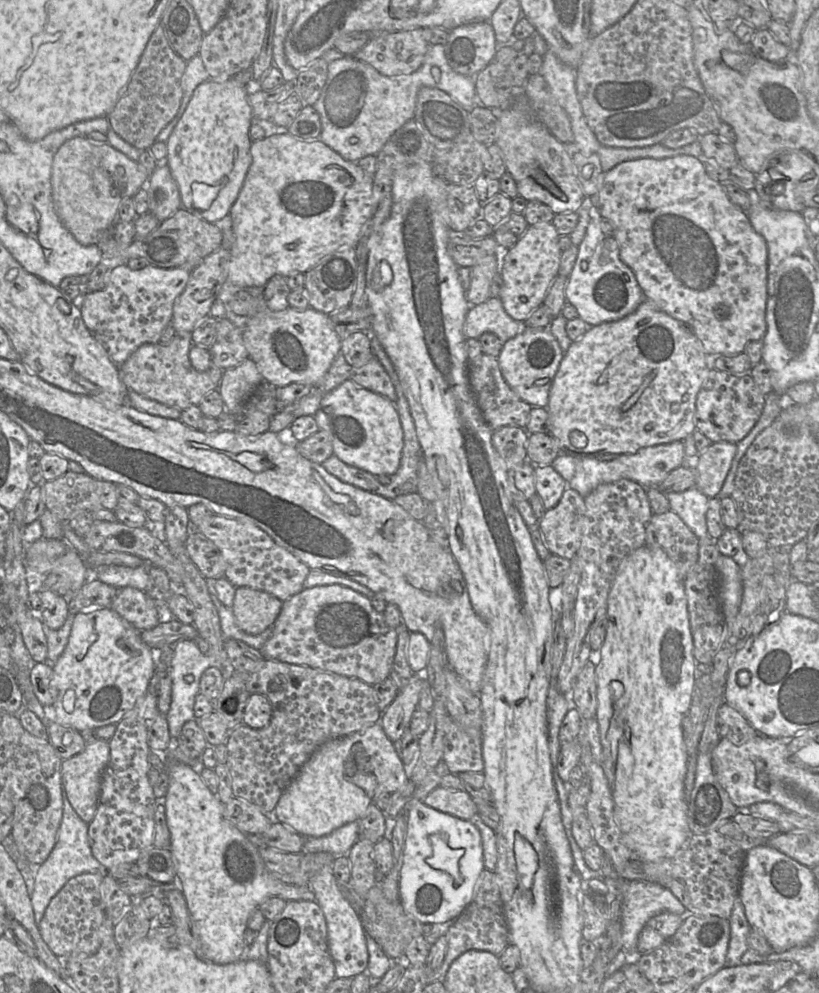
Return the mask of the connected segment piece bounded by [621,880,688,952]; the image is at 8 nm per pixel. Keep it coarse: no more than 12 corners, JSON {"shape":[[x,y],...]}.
{"shape":[[625,882],[623,949],[636,952],[641,930],[662,912],[686,908],[661,885]]}

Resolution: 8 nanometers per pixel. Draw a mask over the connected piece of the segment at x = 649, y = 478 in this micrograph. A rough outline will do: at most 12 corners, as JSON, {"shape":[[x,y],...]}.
{"shape":[[692,434],[612,460],[576,457],[568,487],[586,497],[629,479],[658,486],[696,460]]}

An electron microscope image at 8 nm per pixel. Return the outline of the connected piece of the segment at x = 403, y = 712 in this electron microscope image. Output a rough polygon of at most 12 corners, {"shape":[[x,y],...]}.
{"shape":[[413,674],[382,713],[380,724],[400,741],[418,708],[424,674]]}

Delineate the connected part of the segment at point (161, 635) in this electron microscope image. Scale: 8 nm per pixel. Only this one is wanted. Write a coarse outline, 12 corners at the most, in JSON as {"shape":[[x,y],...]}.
{"shape":[[177,619],[142,630],[151,649],[174,647],[199,635]]}

